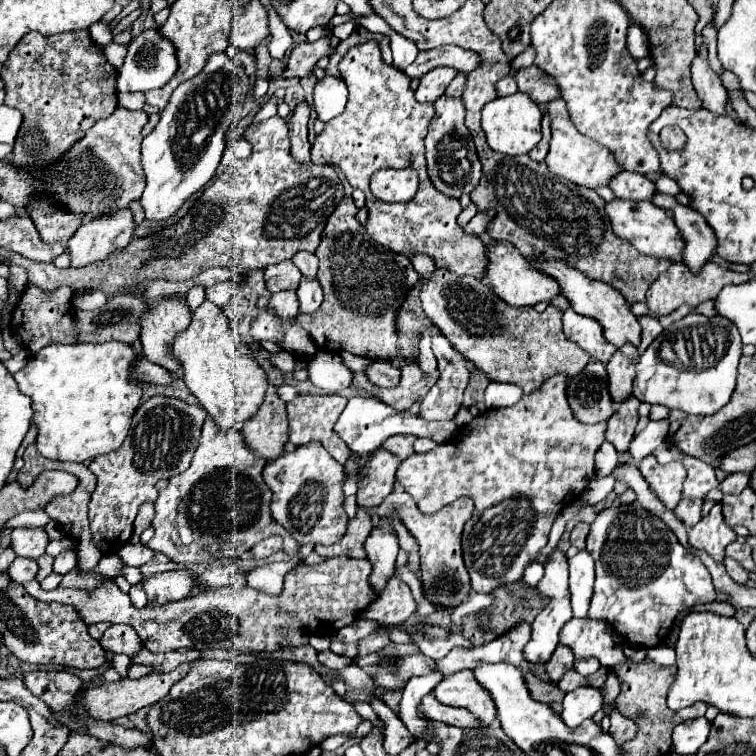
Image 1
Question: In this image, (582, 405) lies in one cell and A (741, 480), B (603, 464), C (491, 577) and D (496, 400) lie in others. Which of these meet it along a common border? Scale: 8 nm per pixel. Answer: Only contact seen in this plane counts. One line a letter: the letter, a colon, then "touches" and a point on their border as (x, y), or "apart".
A: apart
B: apart
C: touches (573, 411)
D: apart

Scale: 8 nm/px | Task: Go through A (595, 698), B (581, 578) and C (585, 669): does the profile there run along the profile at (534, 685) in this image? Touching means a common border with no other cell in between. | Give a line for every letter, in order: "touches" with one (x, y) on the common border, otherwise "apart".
A: touches (561, 702)
B: apart
C: apart

